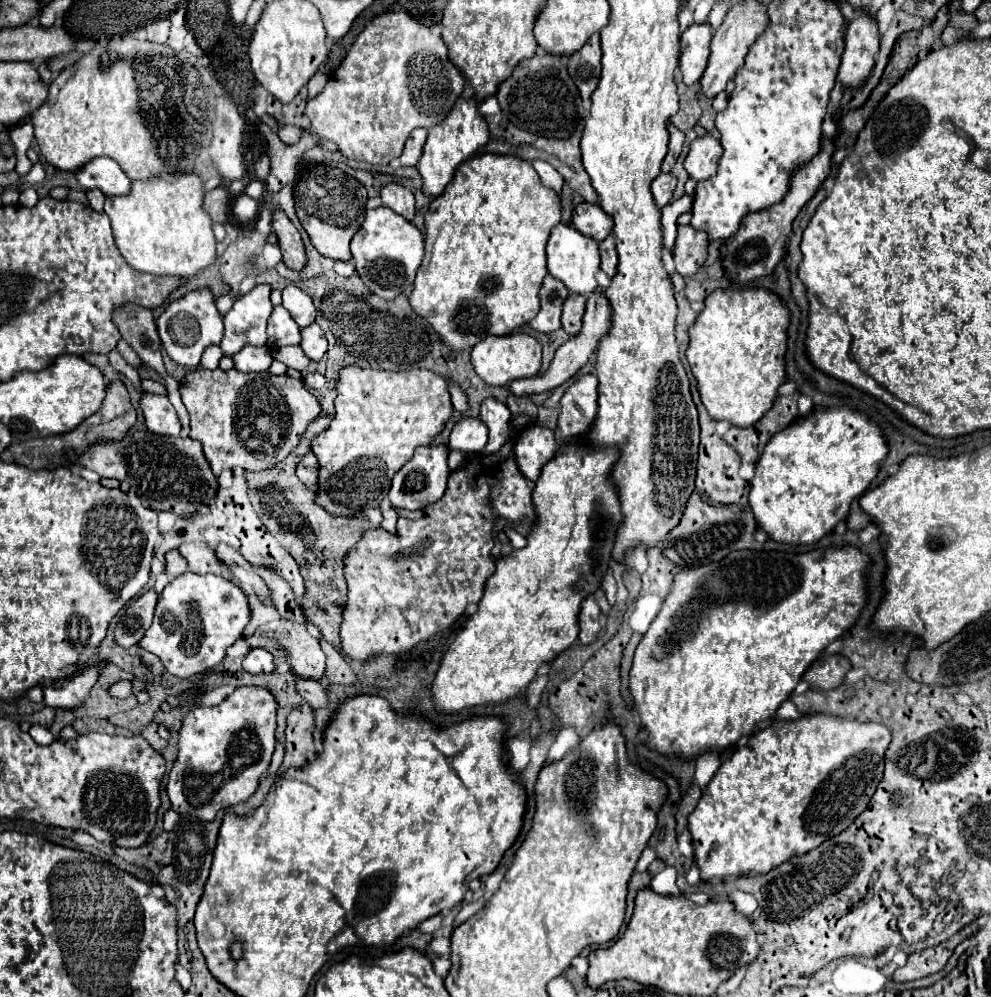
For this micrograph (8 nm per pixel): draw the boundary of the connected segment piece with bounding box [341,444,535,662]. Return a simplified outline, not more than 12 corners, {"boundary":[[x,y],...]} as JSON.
{"boundary":[[513,444],[347,554],[341,648],[415,648],[477,606],[495,518],[533,520]]}

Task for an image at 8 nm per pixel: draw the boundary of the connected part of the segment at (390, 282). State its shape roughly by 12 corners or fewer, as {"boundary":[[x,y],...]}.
{"boundary":[[367,210],[351,240],[357,274],[393,300],[415,282],[423,236],[403,216]]}

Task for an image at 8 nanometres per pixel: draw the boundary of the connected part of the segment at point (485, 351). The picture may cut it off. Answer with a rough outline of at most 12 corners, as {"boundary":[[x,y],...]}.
{"boundary":[[523,332],[487,336],[471,364],[489,386],[539,372],[541,344]]}

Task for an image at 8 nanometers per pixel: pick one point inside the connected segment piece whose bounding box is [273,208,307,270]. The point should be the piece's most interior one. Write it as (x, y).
(290, 242)

